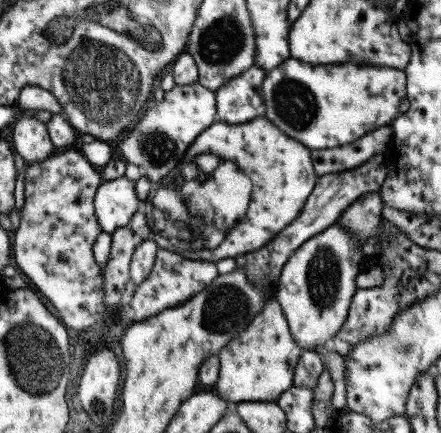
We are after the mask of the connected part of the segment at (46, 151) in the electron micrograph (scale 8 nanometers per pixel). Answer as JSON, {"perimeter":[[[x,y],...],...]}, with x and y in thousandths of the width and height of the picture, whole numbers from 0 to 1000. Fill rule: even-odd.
{"perimeter":[[[50,259],[48,266],[36,273],[27,298],[27,330],[29,353],[39,353],[54,374],[98,372],[116,360],[122,344],[122,333],[109,316],[104,291],[79,275],[79,266],[73,259]]]}

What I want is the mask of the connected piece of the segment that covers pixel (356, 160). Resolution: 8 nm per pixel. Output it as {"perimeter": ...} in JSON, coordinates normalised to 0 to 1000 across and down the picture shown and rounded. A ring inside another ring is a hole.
{"perimeter":[[[873,289],[787,335],[737,346],[705,346],[701,356],[710,365],[710,393],[719,406],[732,406],[746,397],[782,397],[805,388],[853,358],[859,344],[866,346],[887,328],[887,314],[889,296],[884,289]]]}

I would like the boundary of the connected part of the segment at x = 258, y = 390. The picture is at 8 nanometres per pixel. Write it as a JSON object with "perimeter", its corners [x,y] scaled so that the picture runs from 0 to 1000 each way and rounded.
{"perimeter":[[[624,688],[605,695],[574,739],[492,813],[494,873],[481,903],[531,935],[540,928],[624,928],[664,887],[664,855],[678,831],[676,804]]]}

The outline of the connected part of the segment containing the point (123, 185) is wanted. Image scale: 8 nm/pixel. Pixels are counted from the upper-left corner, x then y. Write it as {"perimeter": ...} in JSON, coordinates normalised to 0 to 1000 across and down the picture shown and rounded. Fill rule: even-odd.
{"perimeter":[[[279,406],[247,413],[243,420],[220,427],[211,476],[220,517],[234,536],[252,540],[259,531],[290,517],[302,492],[322,483],[322,464],[315,462],[313,448],[306,443],[304,423]]]}

